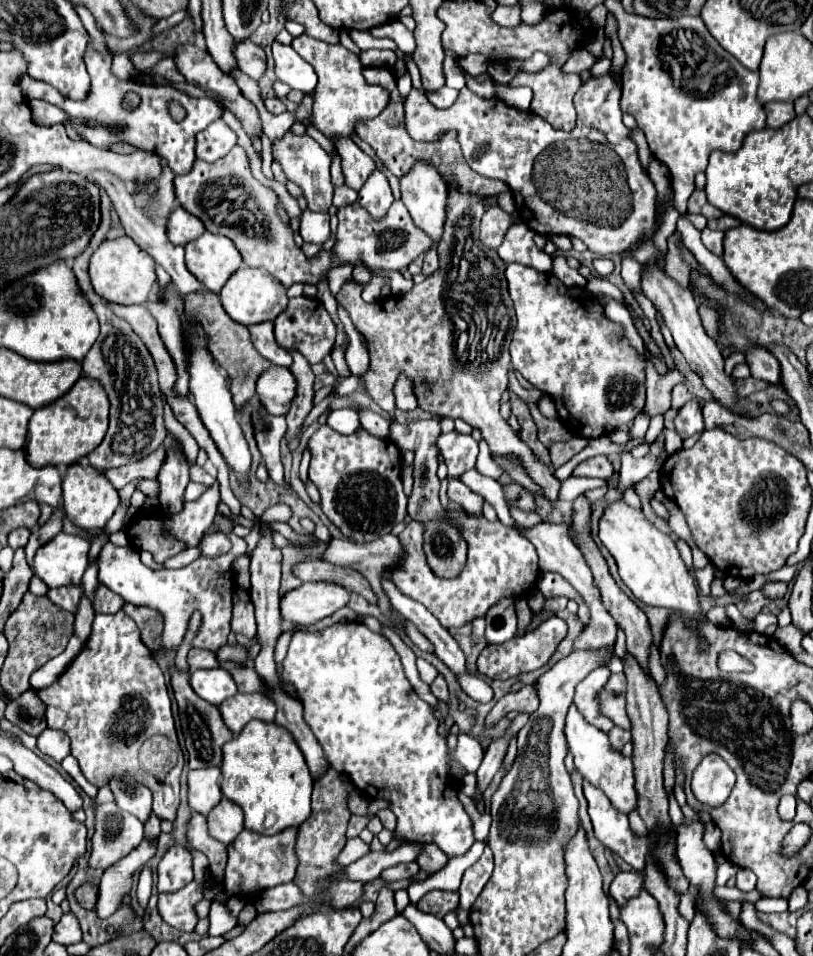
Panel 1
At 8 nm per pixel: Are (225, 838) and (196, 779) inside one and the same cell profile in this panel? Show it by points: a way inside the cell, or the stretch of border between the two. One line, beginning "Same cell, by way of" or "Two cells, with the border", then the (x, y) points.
Two cells, with the border (206, 816), (213, 808), (215, 808), (215, 806), (217, 806), (217, 804), (219, 804), (219, 802), (224, 797)

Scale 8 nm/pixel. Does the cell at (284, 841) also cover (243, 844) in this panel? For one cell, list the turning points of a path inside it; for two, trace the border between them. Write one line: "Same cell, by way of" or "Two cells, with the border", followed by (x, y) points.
Same cell, by way of (246, 847)

